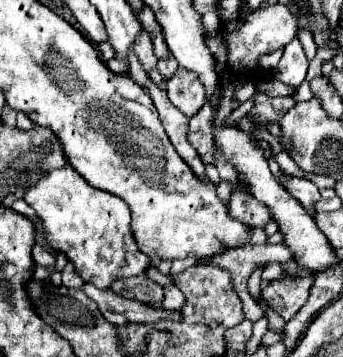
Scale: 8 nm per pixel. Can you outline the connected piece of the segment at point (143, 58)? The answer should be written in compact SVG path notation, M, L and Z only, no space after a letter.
M146 31L138 33L136 43L134 43L134 53L138 55L138 59L140 59L140 63L144 65L146 71L156 65L156 57L154 57L154 51L152 51L152 39Z

